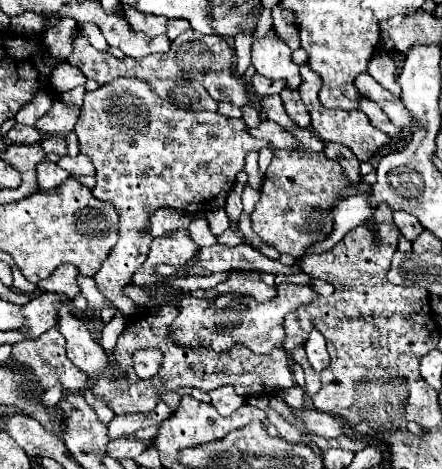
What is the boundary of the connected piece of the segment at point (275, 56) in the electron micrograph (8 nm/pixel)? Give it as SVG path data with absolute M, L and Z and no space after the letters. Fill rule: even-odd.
M269 32L261 42L253 44L251 62L261 76L271 80L287 80L287 88L297 90L301 84L299 66L291 62L291 50L275 36L275 32Z

